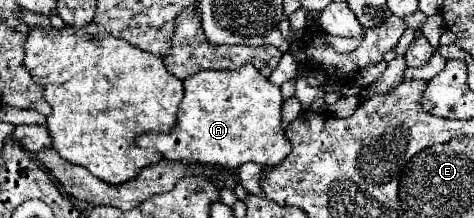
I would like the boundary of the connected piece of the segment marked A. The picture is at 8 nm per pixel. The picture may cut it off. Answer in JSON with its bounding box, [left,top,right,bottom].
[136,65,290,169]

